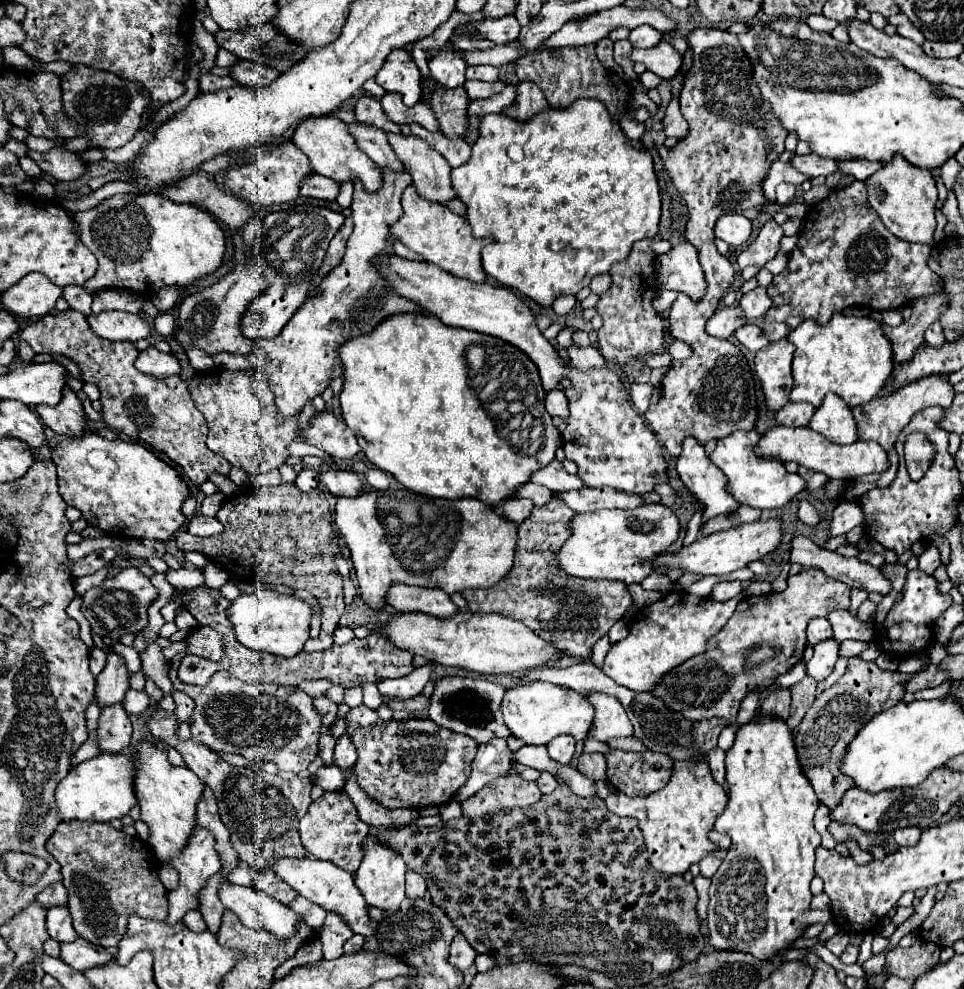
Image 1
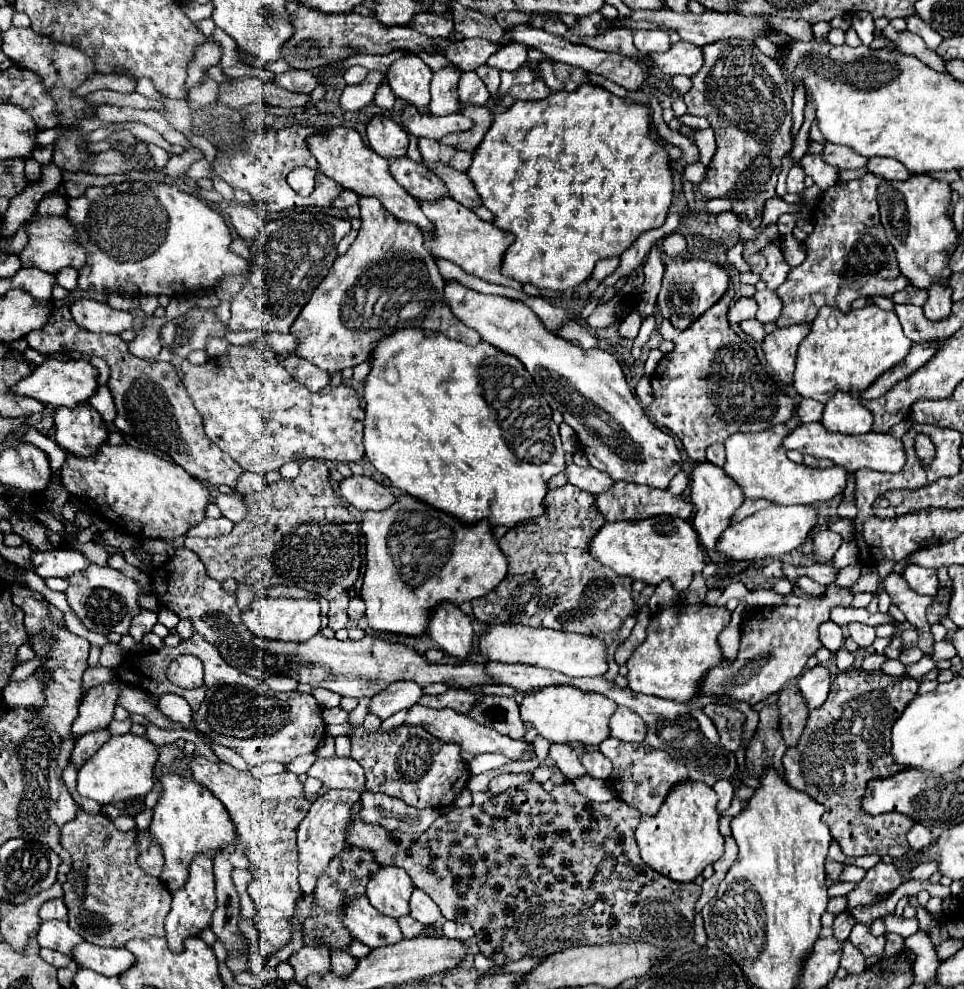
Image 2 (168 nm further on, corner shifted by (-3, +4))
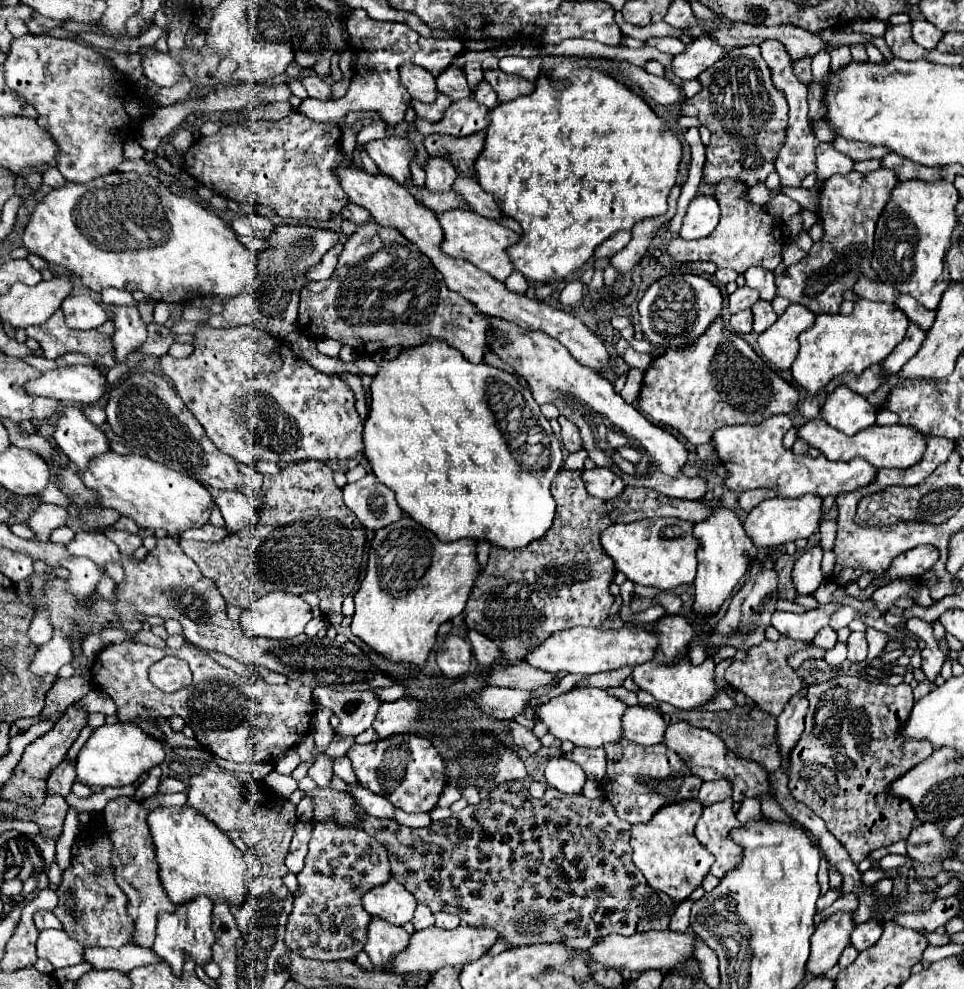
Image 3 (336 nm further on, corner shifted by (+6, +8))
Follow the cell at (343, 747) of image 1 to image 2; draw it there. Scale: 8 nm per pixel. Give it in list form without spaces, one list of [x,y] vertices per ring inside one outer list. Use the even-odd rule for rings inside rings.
[[[338,756],[324,758],[324,760],[318,758],[306,774],[322,782],[322,790],[316,796],[322,796],[332,788],[350,788],[360,794],[366,792],[364,770],[352,758],[338,758]]]

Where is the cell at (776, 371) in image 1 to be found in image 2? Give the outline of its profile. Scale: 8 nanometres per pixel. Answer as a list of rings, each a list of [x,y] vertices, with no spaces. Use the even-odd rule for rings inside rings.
[[[794,324],[786,328],[776,328],[774,332],[766,334],[762,342],[762,350],[766,352],[768,364],[784,384],[792,384],[796,350],[808,332],[810,332],[810,324]]]

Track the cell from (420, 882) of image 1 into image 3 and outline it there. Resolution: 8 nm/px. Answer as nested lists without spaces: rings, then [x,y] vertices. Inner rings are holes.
[[[417,904],[411,922],[413,922],[415,930],[425,930],[425,928],[429,928],[429,926],[435,924],[435,918],[433,918],[433,912],[429,908],[425,908],[423,904]]]

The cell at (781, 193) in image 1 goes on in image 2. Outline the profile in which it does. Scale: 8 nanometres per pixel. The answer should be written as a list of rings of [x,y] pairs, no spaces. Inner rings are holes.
[[[796,162],[790,172],[788,172],[788,192],[794,192],[794,194],[800,194],[804,190],[804,170],[802,166]]]

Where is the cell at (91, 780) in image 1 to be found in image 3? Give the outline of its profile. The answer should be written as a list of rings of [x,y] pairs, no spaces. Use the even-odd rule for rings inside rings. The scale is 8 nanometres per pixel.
[[[117,722],[113,726],[103,724],[97,728],[91,738],[85,742],[77,756],[77,782],[87,784],[87,786],[129,786],[139,780],[141,774],[151,770],[153,766],[161,764],[165,760],[165,750],[163,744],[149,734],[145,734],[139,726],[135,724],[123,724]]]

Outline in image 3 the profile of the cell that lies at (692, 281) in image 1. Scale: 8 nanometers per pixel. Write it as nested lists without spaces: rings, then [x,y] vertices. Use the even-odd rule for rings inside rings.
[[[669,274],[655,280],[643,294],[639,302],[641,328],[649,342],[657,346],[681,348],[693,344],[707,330],[707,326],[721,314],[721,308],[723,308],[721,290],[707,278],[695,274],[679,274],[679,276]]]

